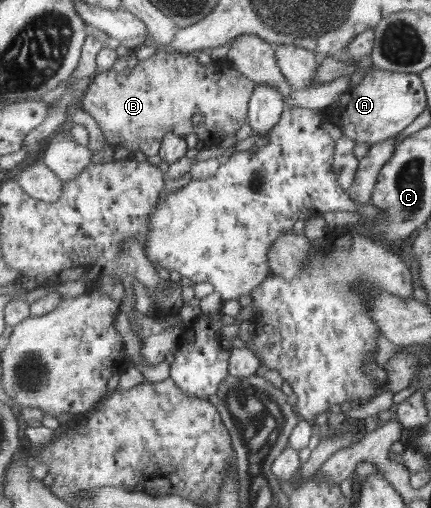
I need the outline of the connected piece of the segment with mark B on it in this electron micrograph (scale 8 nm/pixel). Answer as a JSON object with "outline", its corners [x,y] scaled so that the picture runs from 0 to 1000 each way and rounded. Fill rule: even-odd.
{"outline":[[[371,93],[367,102],[336,120],[318,118],[297,148],[258,132],[253,140],[220,146],[206,173],[193,191],[190,205],[239,256],[248,281],[299,293],[302,301],[327,297],[341,309],[369,309],[378,276],[394,258],[415,268],[439,262],[457,264],[464,276],[517,274],[527,266],[550,262],[573,242],[580,195],[589,187],[596,165],[552,136],[545,136],[534,116],[471,128],[459,104],[408,104],[392,94]],[[452,226],[471,232],[459,244],[448,242]]]}

